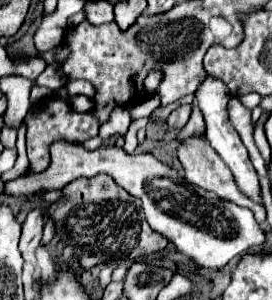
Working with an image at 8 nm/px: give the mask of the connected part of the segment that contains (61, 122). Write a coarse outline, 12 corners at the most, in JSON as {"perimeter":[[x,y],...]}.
{"perimeter":[[47,99],[27,121],[27,155],[35,173],[49,165],[49,145],[91,139],[99,123]]}

